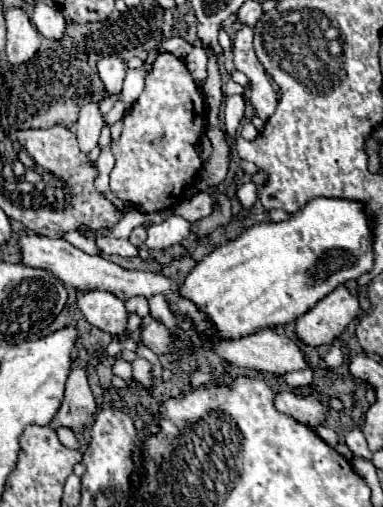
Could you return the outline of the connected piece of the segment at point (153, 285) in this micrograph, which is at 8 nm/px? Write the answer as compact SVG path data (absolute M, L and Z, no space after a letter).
M22 234L18 238L18 248L22 254L22 264L30 266L30 268L42 268L52 272L56 278L60 278L66 286L76 288L76 290L108 290L114 296L118 296L120 300L128 300L130 296L154 296L156 292L162 292L170 304L170 308L174 312L178 312L180 316L188 316L194 320L194 326L200 334L208 334L212 330L212 324L206 320L206 314L198 312L198 308L194 304L190 304L190 300L184 300L182 296L178 296L178 286L168 280L166 276L158 274L158 272L142 272L142 270L126 270L110 260L104 260L100 256L90 256L78 248L74 248L72 244L68 244L66 240L60 238L48 238L48 236L38 236L38 234Z

